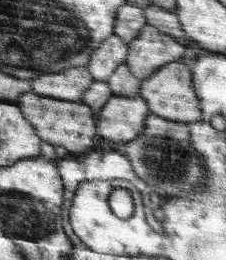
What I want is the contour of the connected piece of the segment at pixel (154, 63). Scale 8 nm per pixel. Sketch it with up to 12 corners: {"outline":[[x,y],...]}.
{"outline":[[146,24],[124,62],[142,81],[182,59],[185,47]]}

